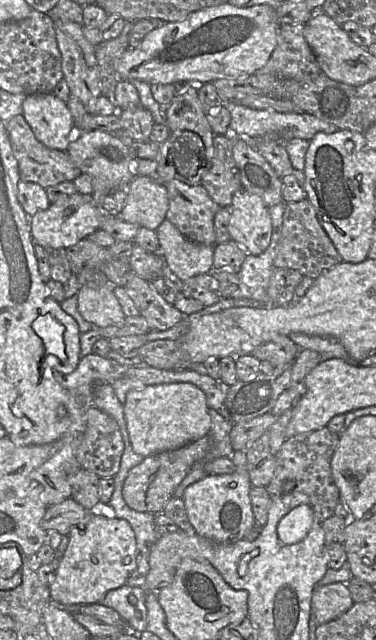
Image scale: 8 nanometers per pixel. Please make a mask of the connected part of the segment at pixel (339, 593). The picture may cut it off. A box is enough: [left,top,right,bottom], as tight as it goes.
[311,583,354,624]

